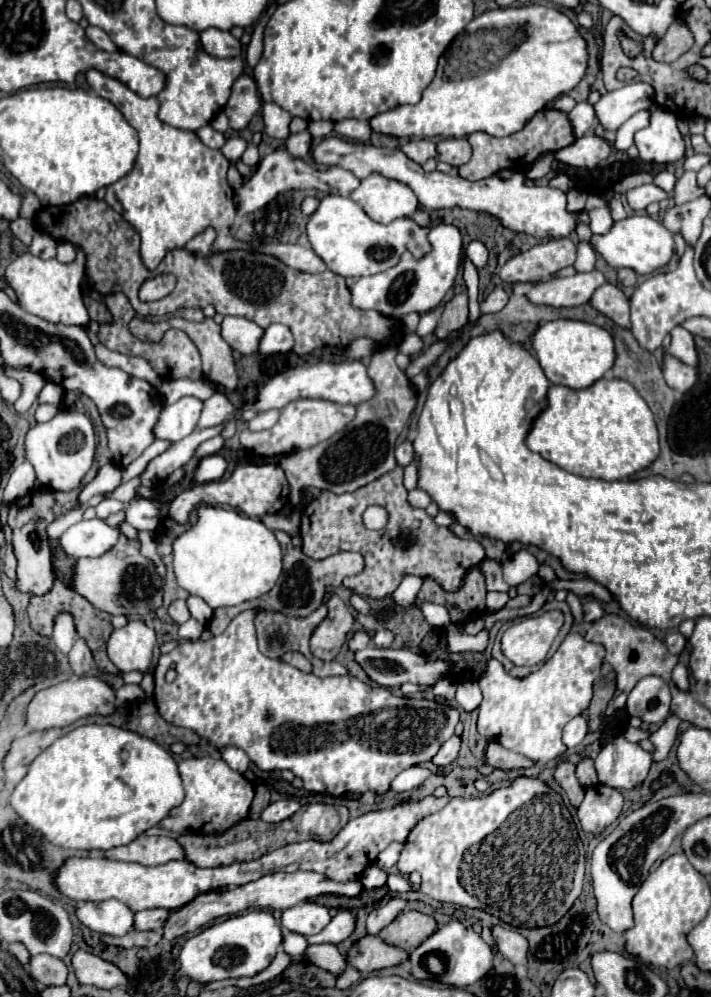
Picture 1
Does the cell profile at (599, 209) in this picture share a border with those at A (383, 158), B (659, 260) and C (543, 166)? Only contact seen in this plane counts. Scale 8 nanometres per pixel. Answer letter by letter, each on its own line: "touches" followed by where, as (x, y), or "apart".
A: touches (588, 216)
B: touches (606, 233)
C: apart

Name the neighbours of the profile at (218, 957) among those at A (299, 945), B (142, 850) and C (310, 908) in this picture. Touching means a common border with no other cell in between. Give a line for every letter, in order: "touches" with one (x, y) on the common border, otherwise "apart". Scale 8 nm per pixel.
A: touches (282, 938)
B: apart
C: touches (280, 923)

